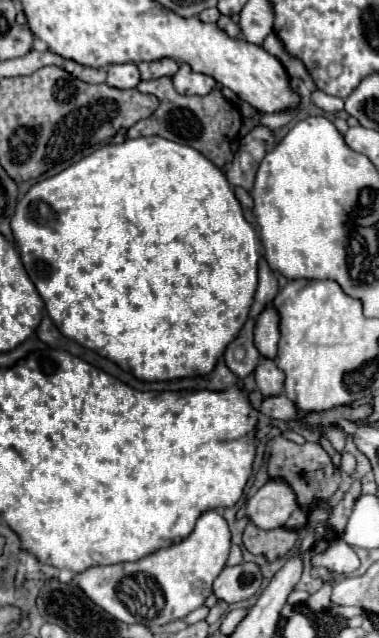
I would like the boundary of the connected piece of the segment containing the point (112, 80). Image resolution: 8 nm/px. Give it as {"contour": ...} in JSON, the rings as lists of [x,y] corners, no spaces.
{"contour":[[[114,64],[108,68],[106,84],[112,88],[136,88],[140,82],[140,74],[136,64]]]}

